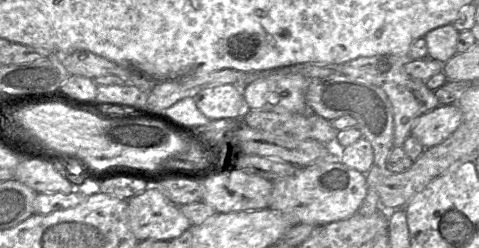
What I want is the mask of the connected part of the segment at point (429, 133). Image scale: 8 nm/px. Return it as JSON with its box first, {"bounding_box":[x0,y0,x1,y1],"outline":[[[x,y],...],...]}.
{"bounding_box":[411,105,462,149],"outline":[[[441,105],[422,114],[415,121],[411,129],[411,135],[425,149],[431,148],[440,144],[453,134],[461,121],[462,112],[458,105]]]}

